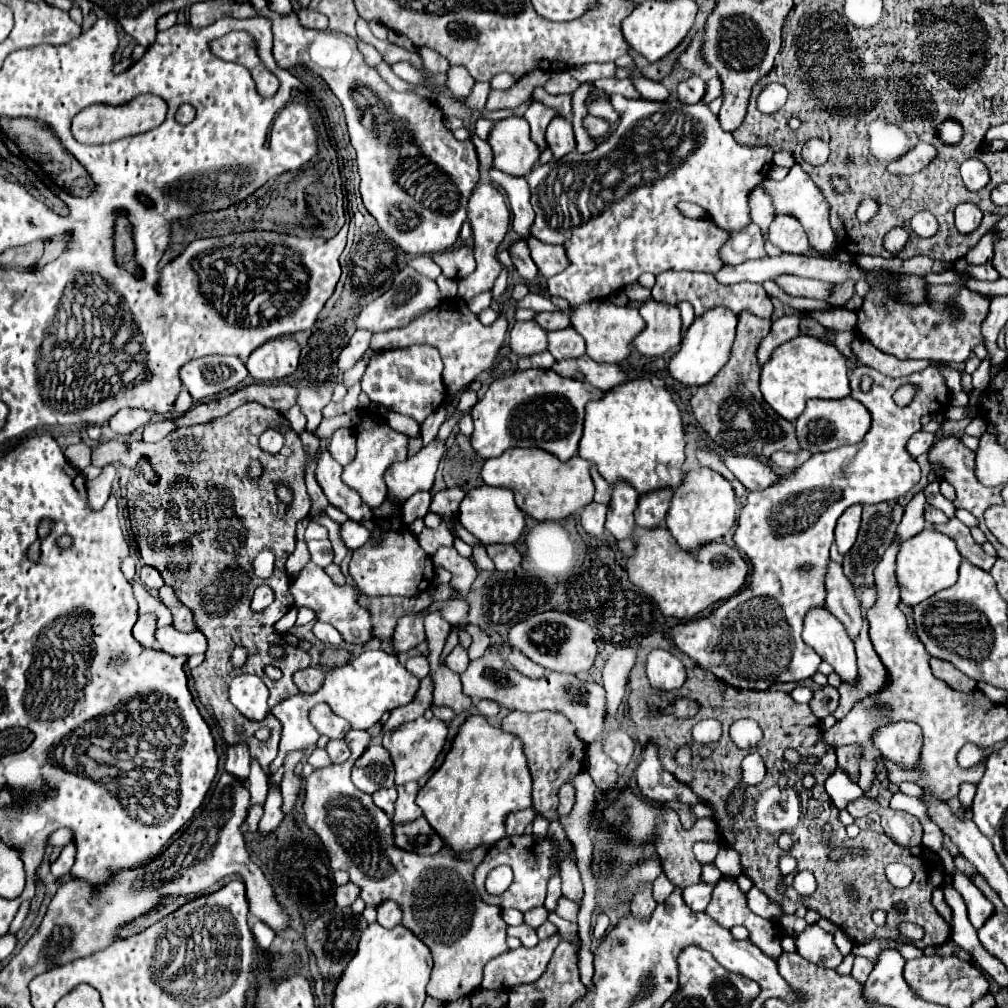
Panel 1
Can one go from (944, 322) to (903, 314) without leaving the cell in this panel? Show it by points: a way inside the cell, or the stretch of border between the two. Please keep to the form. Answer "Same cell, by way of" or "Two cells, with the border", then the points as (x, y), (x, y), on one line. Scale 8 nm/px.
Same cell, by way of (937, 316)

